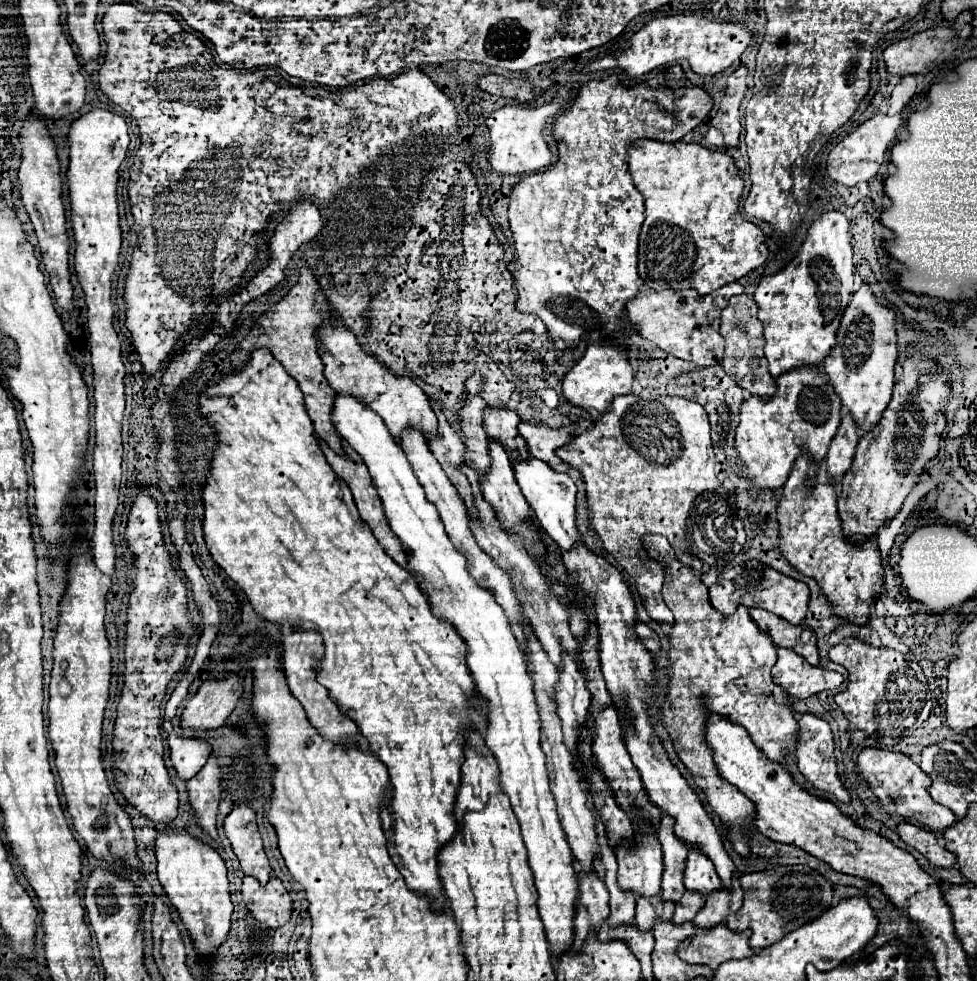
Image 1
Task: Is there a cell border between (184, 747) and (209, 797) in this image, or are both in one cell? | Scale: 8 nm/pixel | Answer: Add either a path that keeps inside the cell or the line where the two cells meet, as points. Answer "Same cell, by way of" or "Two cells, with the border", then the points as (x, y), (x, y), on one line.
Two cells, with the border (187, 781), (192, 780), (199, 773), (199, 770), (201, 770), (201, 768), (205, 766), (207, 760), (212, 755)

